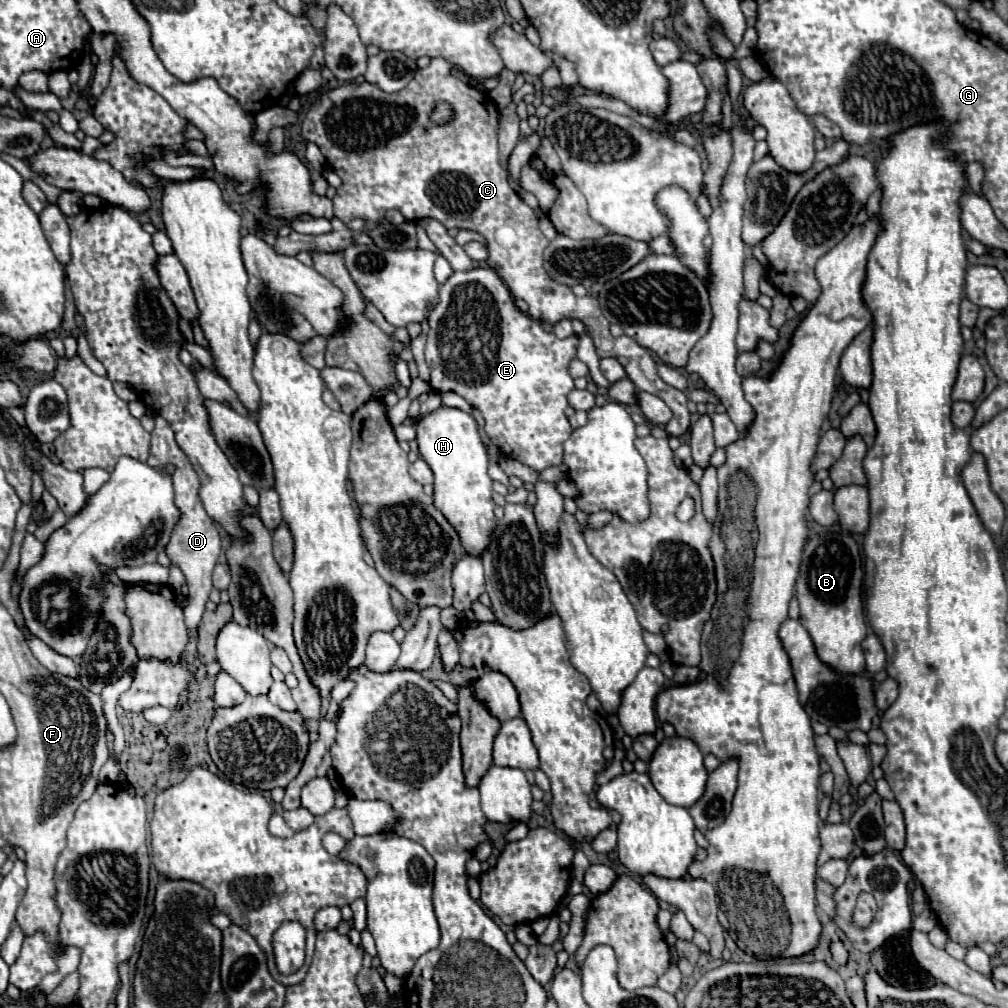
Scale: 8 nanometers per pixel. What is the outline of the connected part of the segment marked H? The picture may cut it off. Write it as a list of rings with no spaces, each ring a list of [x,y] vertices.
[[[442,405],[420,419],[416,433],[420,457],[434,473],[434,505],[456,529],[464,549],[472,555],[480,555],[490,541],[496,517],[492,501],[492,479],[488,477],[488,453],[480,439],[476,419],[462,409]]]

